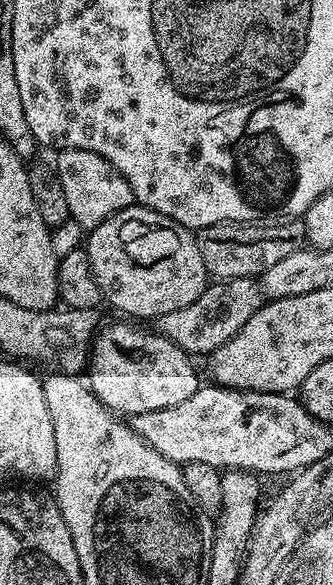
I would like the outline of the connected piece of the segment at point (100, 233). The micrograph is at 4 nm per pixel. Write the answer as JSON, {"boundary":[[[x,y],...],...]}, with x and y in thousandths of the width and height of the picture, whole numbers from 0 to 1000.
{"boundary":[[[402,349],[384,352],[378,359],[363,359],[351,366],[339,366],[321,376],[309,376],[309,383],[276,388],[264,395],[267,400],[267,421],[261,419],[261,432],[267,438],[267,450],[279,460],[279,470],[285,479],[297,485],[312,515],[330,516],[351,530],[366,530],[366,538],[384,540],[399,547],[423,547],[411,544],[447,544],[447,547],[465,547],[477,540],[489,540],[502,533],[526,533],[535,526],[562,526],[562,520],[574,520],[589,509],[601,506],[616,496],[616,491],[628,484],[628,453],[619,436],[604,436],[604,421],[592,415],[595,402],[583,395],[571,393],[568,388],[538,383],[526,376],[514,376],[502,369],[489,369],[477,362],[462,359],[444,359],[438,352],[420,349]]]}

